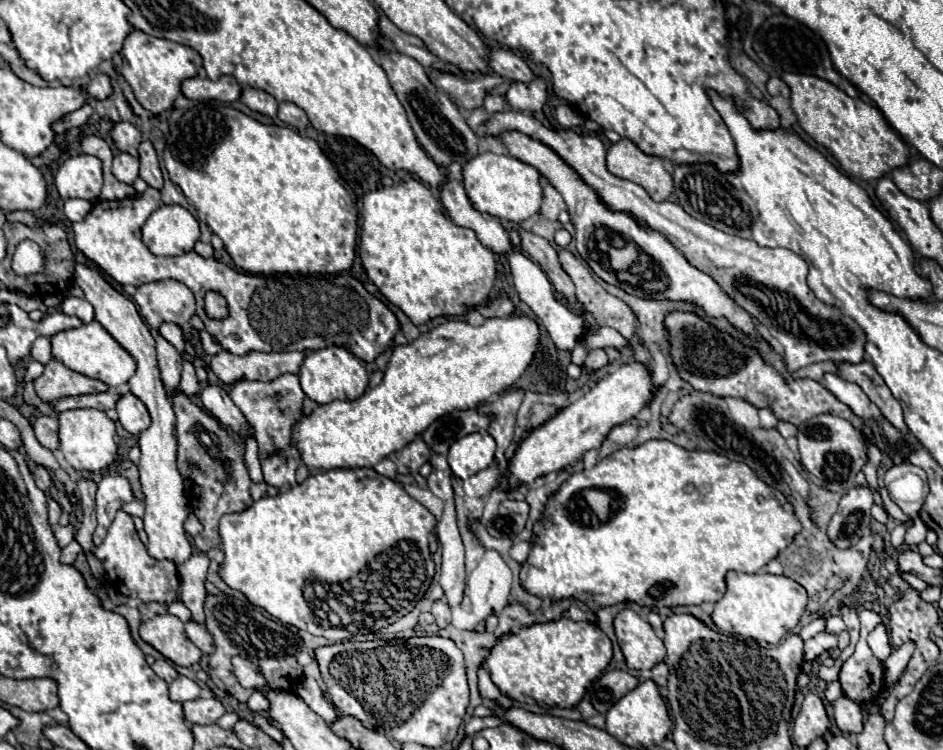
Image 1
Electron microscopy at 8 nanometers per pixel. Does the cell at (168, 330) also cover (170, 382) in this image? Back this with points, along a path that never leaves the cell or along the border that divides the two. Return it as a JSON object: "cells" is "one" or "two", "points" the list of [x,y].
{"cells":"two","points":[[160,336],[164,337],[164,339],[166,339],[168,343],[171,343],[178,350],[178,353],[180,353],[180,355],[187,357]]}

